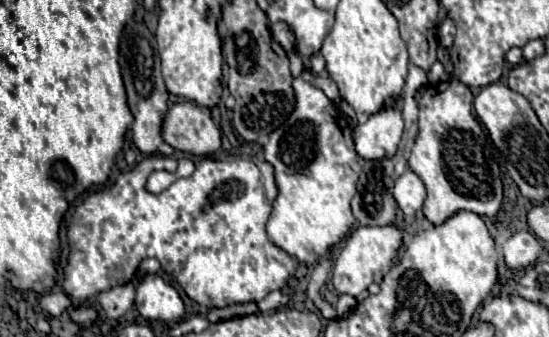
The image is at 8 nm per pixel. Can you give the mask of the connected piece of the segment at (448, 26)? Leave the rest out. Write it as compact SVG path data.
M444 19L444 23L438 27L438 41L440 41L440 45L444 45L444 47L450 49L452 43L454 43L454 35L456 35L454 21Z

